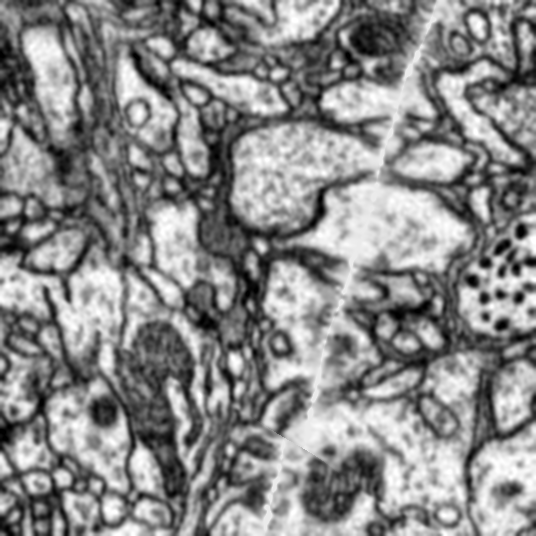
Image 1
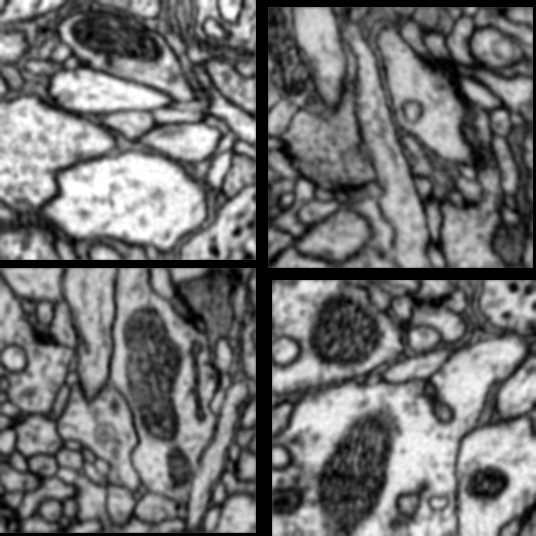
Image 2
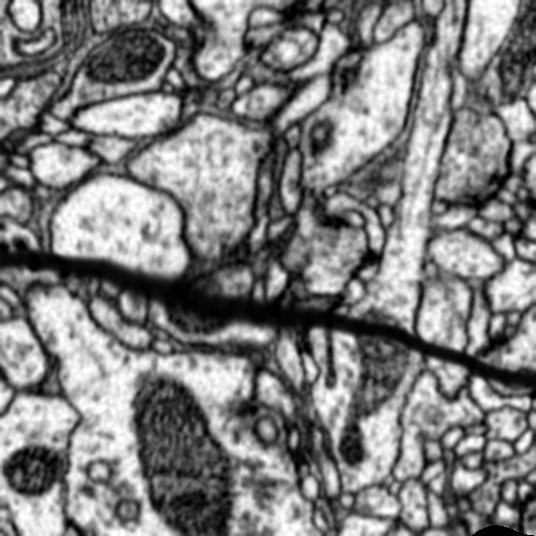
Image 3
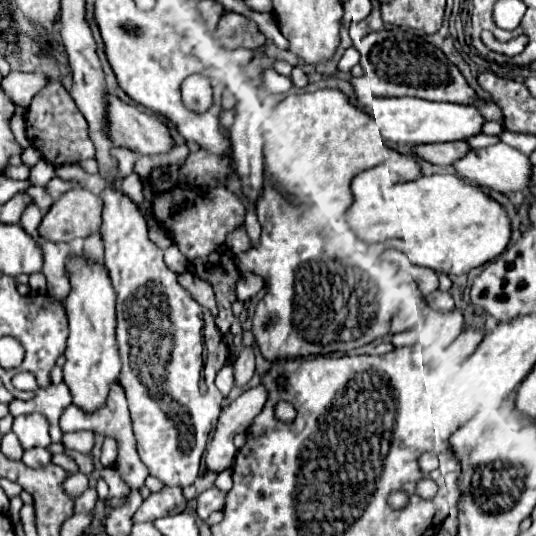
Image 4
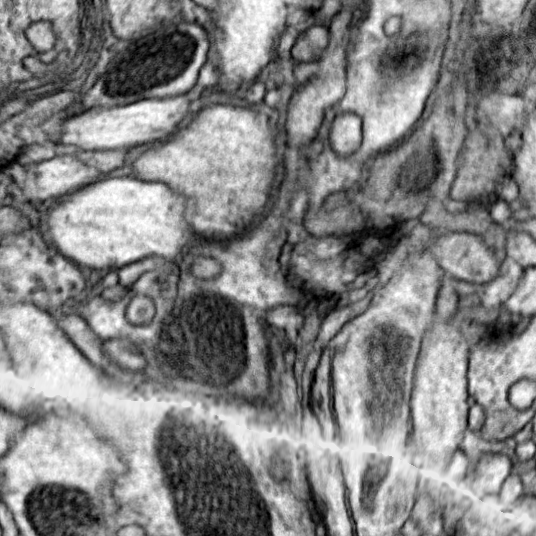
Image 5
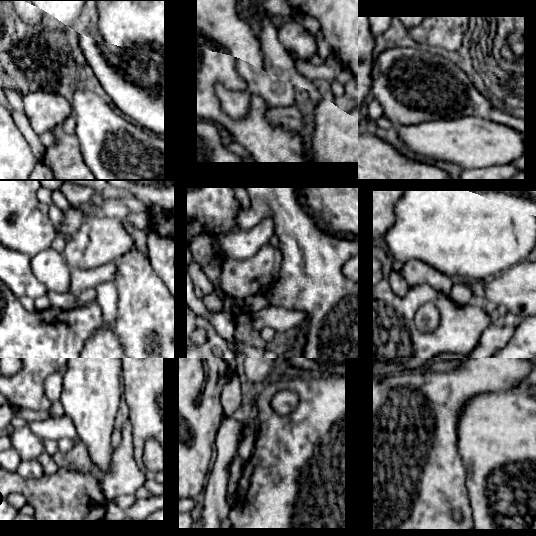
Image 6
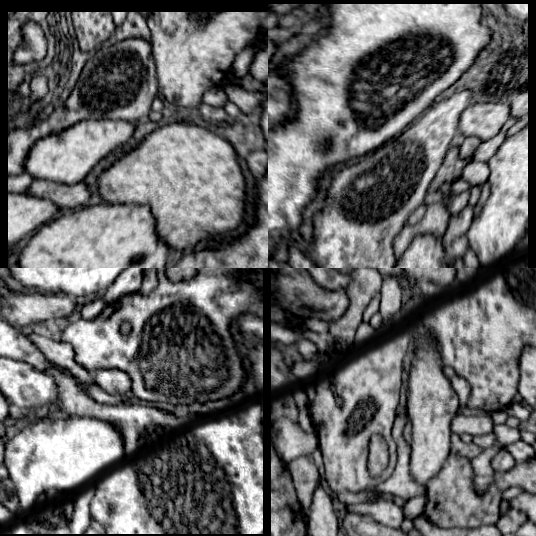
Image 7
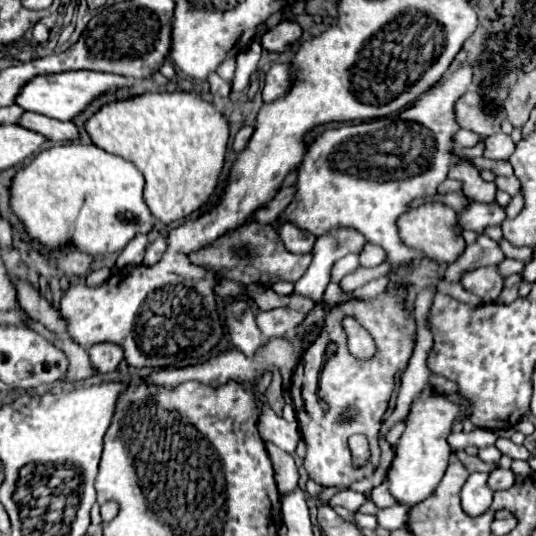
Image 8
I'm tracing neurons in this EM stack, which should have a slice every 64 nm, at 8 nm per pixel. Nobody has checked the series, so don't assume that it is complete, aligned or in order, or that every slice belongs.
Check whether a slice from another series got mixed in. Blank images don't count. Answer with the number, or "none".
none

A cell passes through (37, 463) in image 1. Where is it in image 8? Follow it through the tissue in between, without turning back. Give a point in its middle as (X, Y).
(515, 452)

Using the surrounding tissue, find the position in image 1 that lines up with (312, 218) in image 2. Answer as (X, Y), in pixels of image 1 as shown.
(43, 236)

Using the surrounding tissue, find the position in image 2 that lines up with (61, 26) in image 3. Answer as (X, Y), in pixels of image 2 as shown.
(196, 13)

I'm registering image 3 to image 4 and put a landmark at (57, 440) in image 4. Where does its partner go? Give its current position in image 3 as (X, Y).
(482, 433)

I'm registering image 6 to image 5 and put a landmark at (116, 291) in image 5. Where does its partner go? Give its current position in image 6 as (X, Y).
(452, 301)

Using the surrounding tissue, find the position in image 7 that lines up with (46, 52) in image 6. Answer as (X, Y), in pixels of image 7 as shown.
(499, 71)

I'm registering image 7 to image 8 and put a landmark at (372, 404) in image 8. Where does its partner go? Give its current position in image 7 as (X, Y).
(384, 396)

